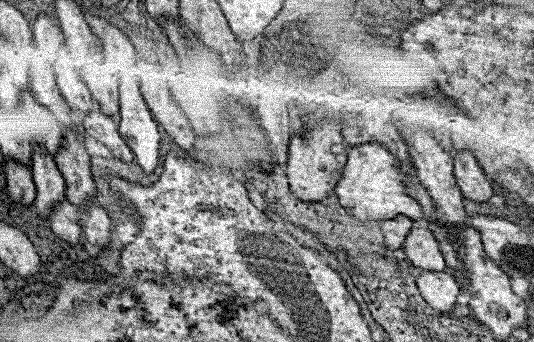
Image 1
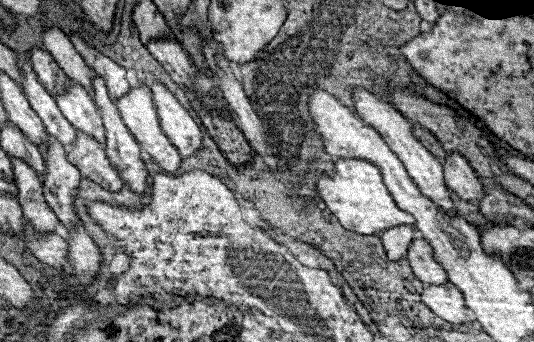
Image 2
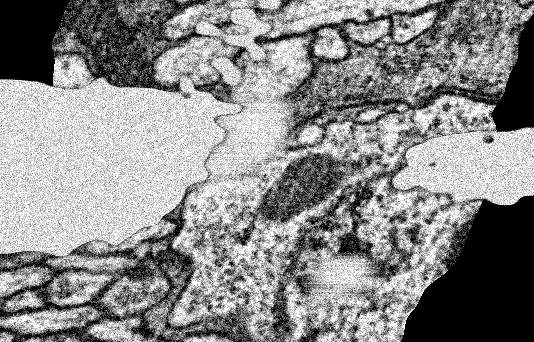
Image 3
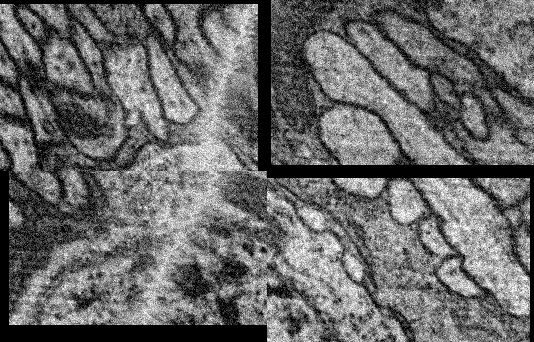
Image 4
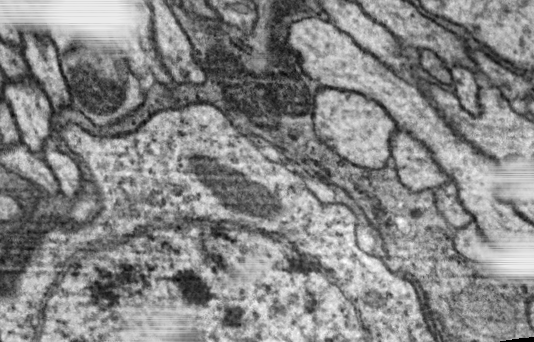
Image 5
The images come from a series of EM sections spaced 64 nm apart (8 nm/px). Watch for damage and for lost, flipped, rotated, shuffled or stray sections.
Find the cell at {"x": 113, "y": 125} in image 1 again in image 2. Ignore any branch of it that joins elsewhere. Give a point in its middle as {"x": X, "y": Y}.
{"x": 90, "y": 156}

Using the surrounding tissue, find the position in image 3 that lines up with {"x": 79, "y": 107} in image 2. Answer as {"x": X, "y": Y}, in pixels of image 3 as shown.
{"x": 84, "y": 288}

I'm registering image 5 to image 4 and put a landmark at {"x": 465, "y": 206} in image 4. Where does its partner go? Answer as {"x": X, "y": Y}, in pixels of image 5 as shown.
{"x": 474, "y": 171}

